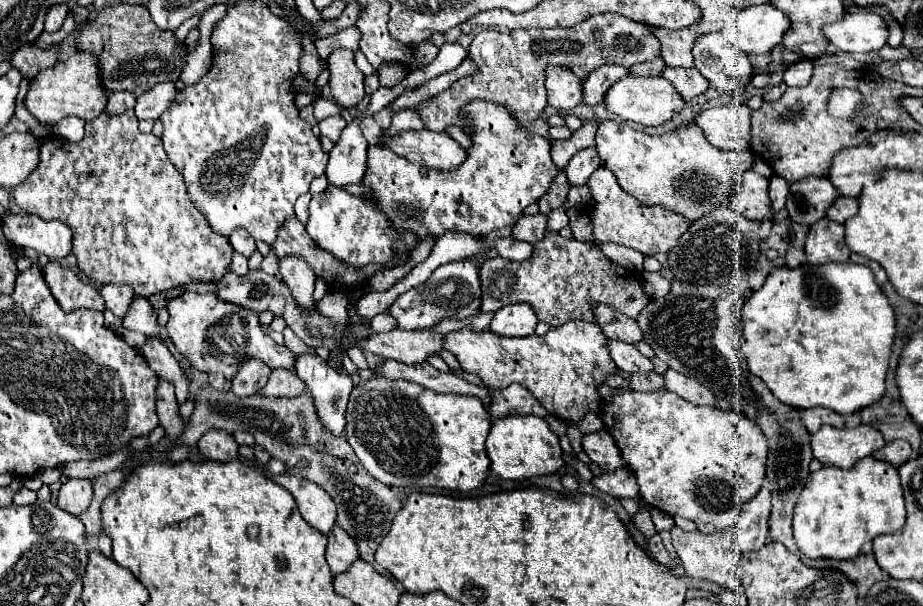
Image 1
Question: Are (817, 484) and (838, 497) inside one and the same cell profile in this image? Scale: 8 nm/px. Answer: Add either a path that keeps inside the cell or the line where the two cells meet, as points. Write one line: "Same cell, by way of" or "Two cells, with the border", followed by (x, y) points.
Same cell, by way of (829, 492)

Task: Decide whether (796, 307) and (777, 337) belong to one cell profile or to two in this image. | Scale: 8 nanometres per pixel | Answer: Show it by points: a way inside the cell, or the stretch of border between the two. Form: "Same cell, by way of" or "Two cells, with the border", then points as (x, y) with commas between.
Same cell, by way of (779, 321)

